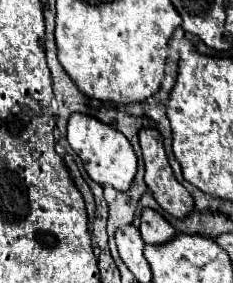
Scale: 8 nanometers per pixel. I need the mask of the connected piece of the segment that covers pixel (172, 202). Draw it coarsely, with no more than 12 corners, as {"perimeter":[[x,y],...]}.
{"perimeter":[[141,129],[145,183],[167,213],[185,217],[193,197],[175,179],[161,133]]}

